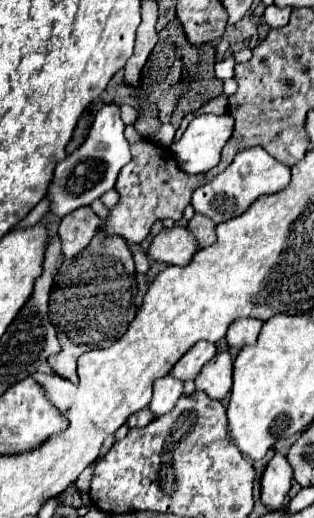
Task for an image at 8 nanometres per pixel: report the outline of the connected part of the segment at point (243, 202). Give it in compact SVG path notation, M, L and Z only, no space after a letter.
M262 146L244 148L234 156L232 164L222 174L218 174L216 178L212 178L212 182L200 186L194 192L192 206L196 212L200 212L200 214L212 218L216 224L220 224L220 222L226 222L230 218L244 214L256 198L284 190L288 186L288 182L290 182L290 168L286 164L278 162Z

